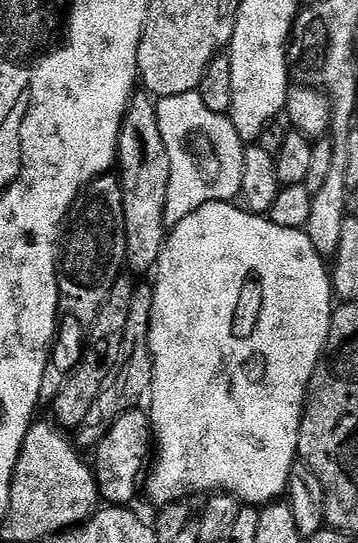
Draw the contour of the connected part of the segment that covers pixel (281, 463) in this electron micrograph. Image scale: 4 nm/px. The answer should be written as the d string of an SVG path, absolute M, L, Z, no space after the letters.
M232 201L207 203L202 205L202 209L190 213L190 217L182 217L182 221L178 221L178 225L169 230L165 249L160 254L160 262L154 272L154 305L152 320L148 326L148 348L152 354L154 373L150 396L154 462L146 479L146 495L148 491L149 497L160 507L166 506L167 503L176 503L195 491L232 495L244 505L274 503L287 492L288 478L292 468L298 463L300 454L298 437L300 422L304 416L304 400L308 397L312 374L320 364L320 356L324 354L332 328L334 292L330 271L325 260L314 249L314 245L310 245L307 233L302 229L282 229L282 225L274 225L271 219L263 214L252 214L243 206L235 207L236 205Z

